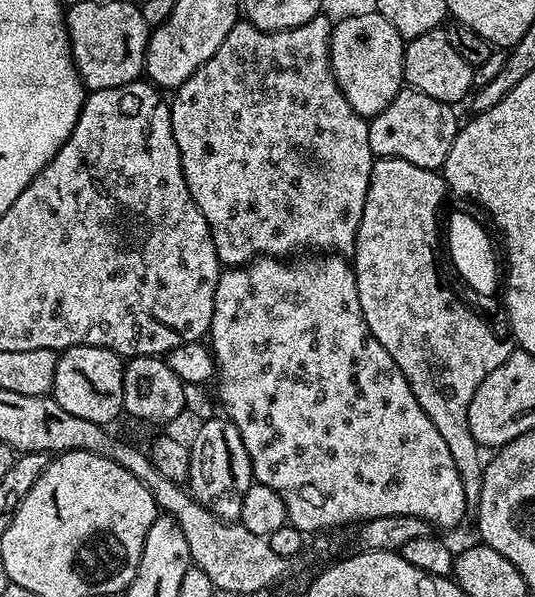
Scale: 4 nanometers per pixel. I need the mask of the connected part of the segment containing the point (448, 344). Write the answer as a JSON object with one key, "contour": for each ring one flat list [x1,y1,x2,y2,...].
{"contour":[[377,158,371,168,367,200,363,204,363,220,359,220,359,232,355,236,355,244,351,251,351,265,357,277,359,304,363,304,363,316,367,320,367,328,371,328,375,340,379,340,379,344,383,344,383,348,387,348,387,356,391,356,391,360,395,360,395,364,399,368,399,372,403,372,415,400,419,400,419,408,423,408,423,412,427,412,431,424,435,424,439,436,443,436,447,449,451,451,451,460,455,460,459,480,463,480,463,496,465,497,466,507,475,508,479,504,480,493,483,492,485,462,483,457,481,458,482,447,478,446,475,436,471,436,471,426,467,424,467,408,471,408,471,396,475,396,475,388,479,388,479,384,483,384,483,380,487,380,487,376,491,376,491,372,495,372,495,368,499,368,499,364,503,364,503,360,507,360,507,356,513,353,515,346,512,341,506,340,504,342,475,311,468,310,441,283,441,278,437,275,437,209,440,208,445,194,447,195,445,180,438,171,419,168,419,164,407,164,407,160,399,160,398,158]]}

